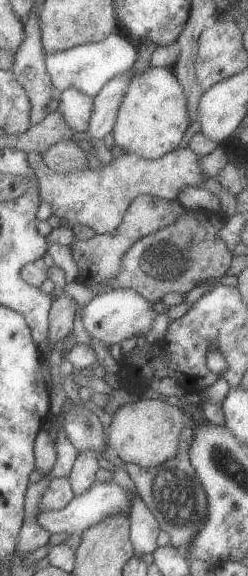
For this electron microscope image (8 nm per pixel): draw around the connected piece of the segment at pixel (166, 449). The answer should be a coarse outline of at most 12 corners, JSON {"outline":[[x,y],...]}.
{"outline":[[166,399],[122,406],[108,443],[123,463],[179,454],[188,418]]}

